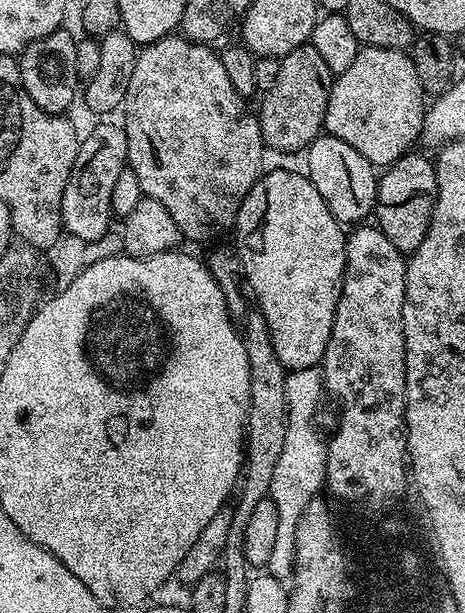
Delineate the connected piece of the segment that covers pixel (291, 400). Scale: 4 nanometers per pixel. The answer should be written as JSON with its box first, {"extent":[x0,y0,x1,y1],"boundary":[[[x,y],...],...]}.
{"extent":[266,367,327,581],"boundary":[[[319,367],[309,369],[297,369],[286,372],[285,397],[287,398],[287,428],[285,429],[285,445],[274,466],[271,492],[269,498],[273,505],[277,505],[279,514],[279,532],[273,553],[269,556],[266,570],[274,579],[287,581],[295,574],[295,526],[301,521],[303,514],[307,512],[307,507],[324,490],[327,482],[327,445],[324,436],[319,436],[319,431],[315,428],[315,406],[319,403],[319,398],[324,398],[325,388],[323,386],[323,372]]]}

